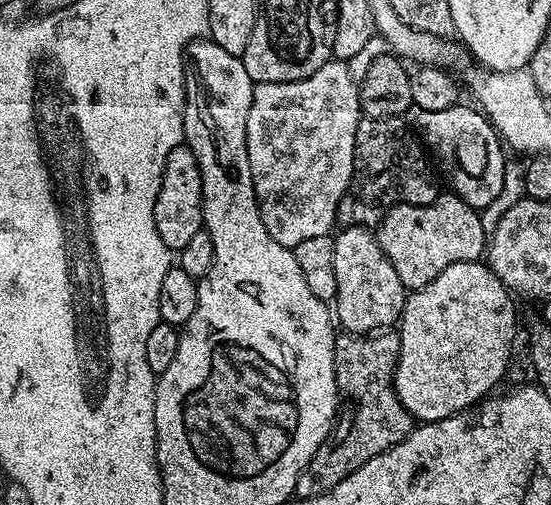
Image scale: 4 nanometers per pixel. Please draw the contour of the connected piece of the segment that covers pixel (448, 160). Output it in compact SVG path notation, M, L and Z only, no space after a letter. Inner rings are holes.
M456 106L449 110L421 110L412 107L409 116L415 119L414 131L429 149L434 163L447 171L451 179L450 191L460 196L469 207L480 210L489 206L501 192L507 160L503 156L501 137L490 120L478 107L463 107Z

